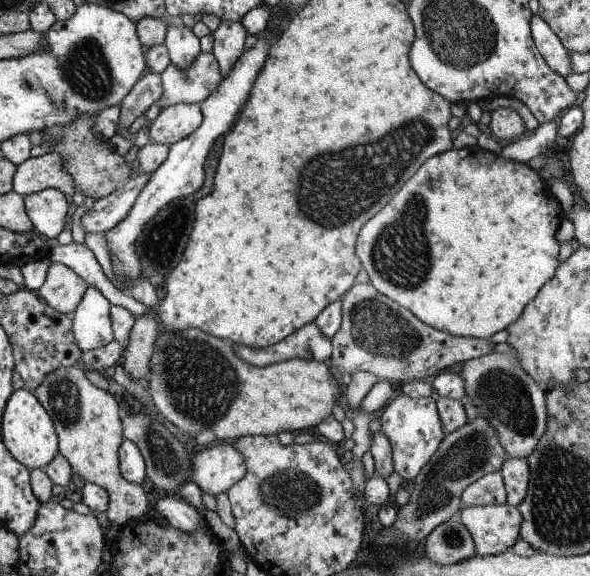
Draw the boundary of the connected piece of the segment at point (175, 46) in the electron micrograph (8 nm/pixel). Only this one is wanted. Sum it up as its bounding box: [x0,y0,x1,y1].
[163,20,201,71]

